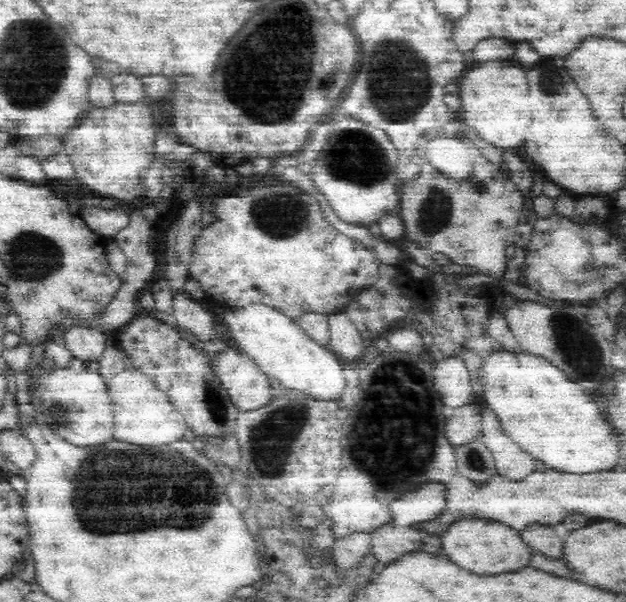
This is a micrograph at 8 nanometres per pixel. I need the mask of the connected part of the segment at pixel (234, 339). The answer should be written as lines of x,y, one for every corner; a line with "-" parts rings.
248,304
245,308
244,314
226,316
226,328
231,342
246,354
258,371
276,378
282,387
302,390
322,399
333,399
338,392
344,390
344,369
336,356
325,346
314,342
299,324
294,324
282,311
266,304

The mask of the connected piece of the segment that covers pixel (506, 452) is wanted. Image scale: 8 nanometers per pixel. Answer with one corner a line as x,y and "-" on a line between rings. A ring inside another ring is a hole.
483,412
483,414
481,437
494,455
497,472
514,480
532,472
534,458
522,448
518,448
518,444
510,442
510,438
502,432
493,412

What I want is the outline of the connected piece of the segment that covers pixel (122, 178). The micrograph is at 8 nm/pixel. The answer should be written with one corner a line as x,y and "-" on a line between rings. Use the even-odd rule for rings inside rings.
115,102
107,108
92,107
79,119
78,126
69,128
64,136
63,153
71,156
75,164
78,182
86,187
96,190
104,195
119,198
137,200
136,178
138,174
145,172
155,158
154,126
152,126
152,112
144,102
122,103

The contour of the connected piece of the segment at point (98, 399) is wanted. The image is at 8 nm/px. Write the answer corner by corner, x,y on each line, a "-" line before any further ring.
76,358
65,367
58,366
48,376
39,398
38,409
44,418
44,424
65,443
86,448
112,440
114,412
106,382
102,380
102,375
88,371
85,364

